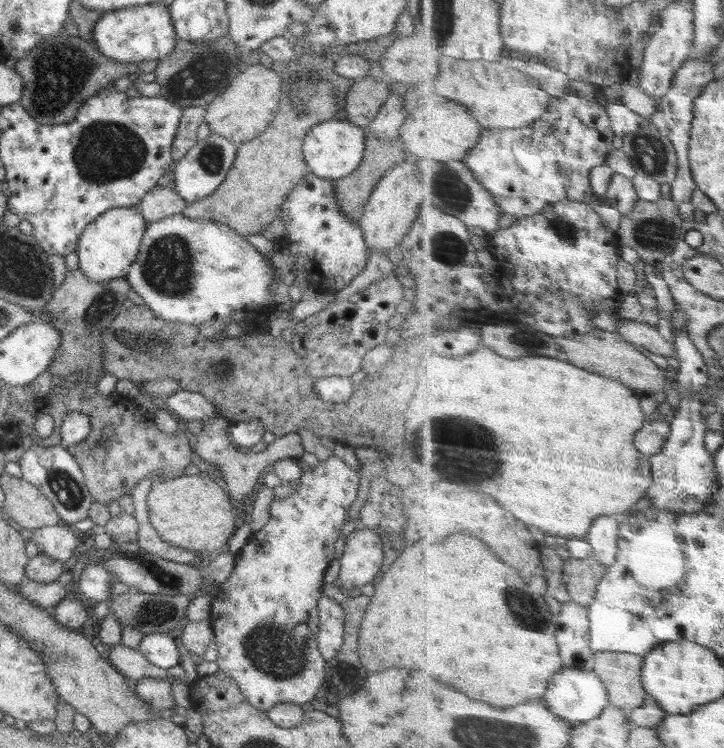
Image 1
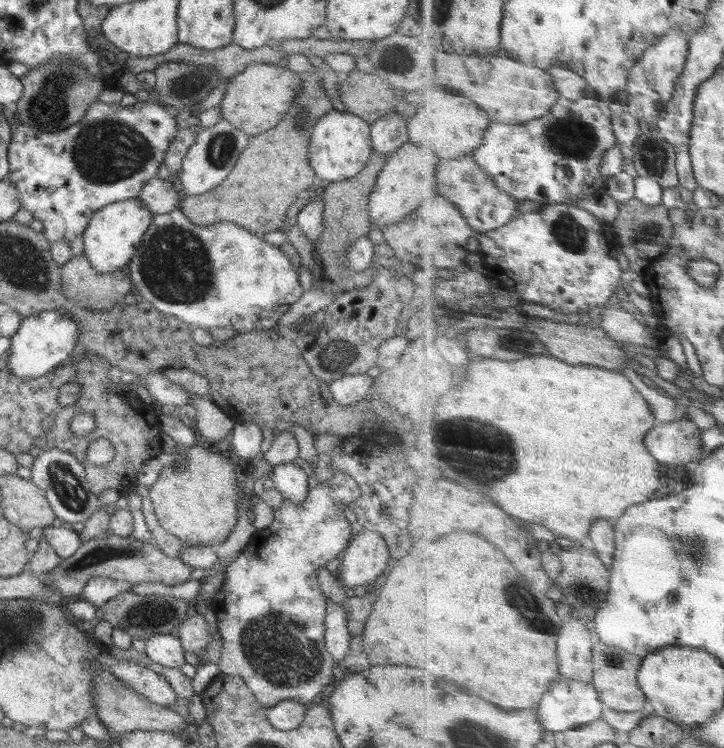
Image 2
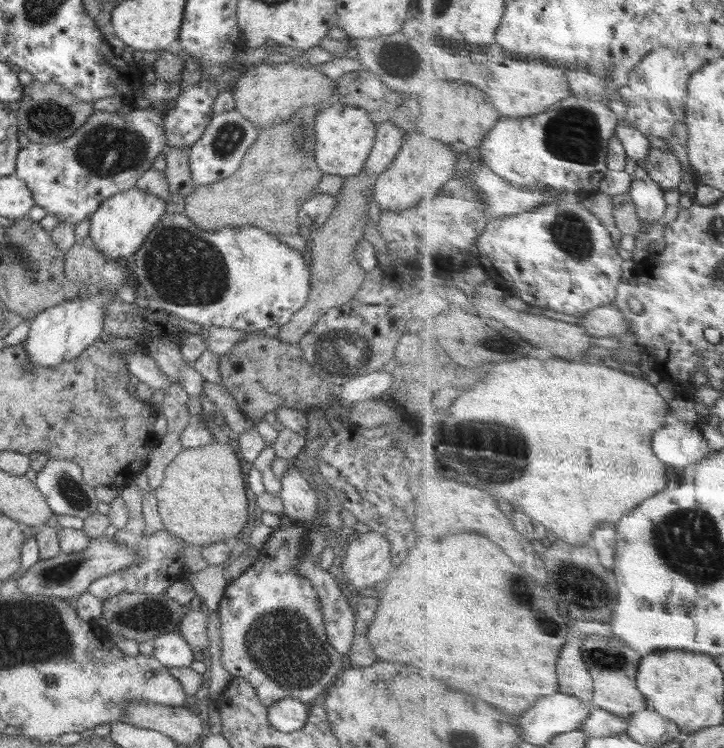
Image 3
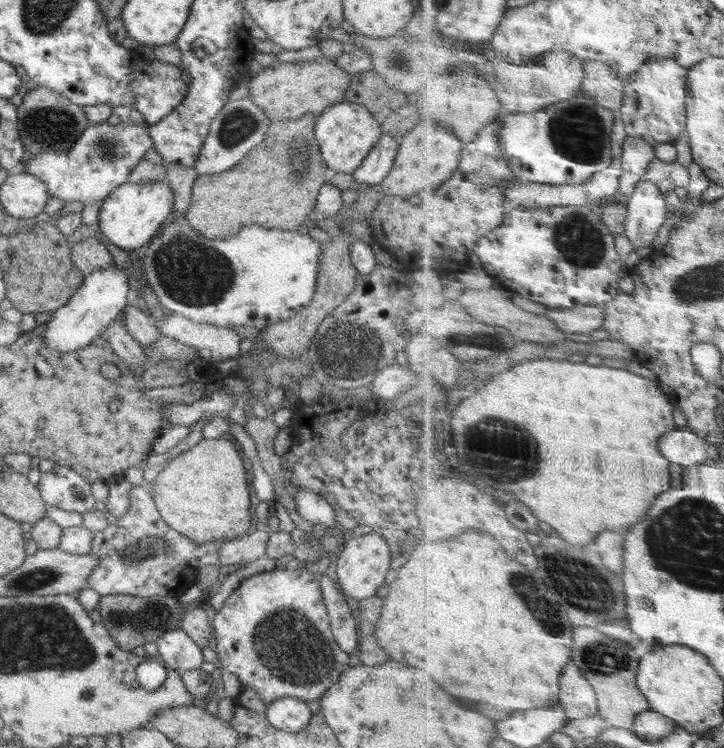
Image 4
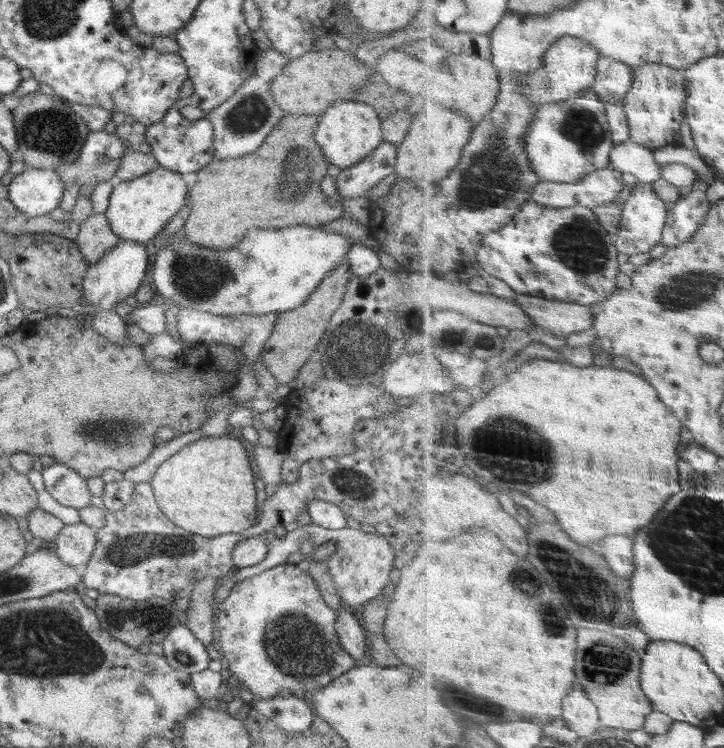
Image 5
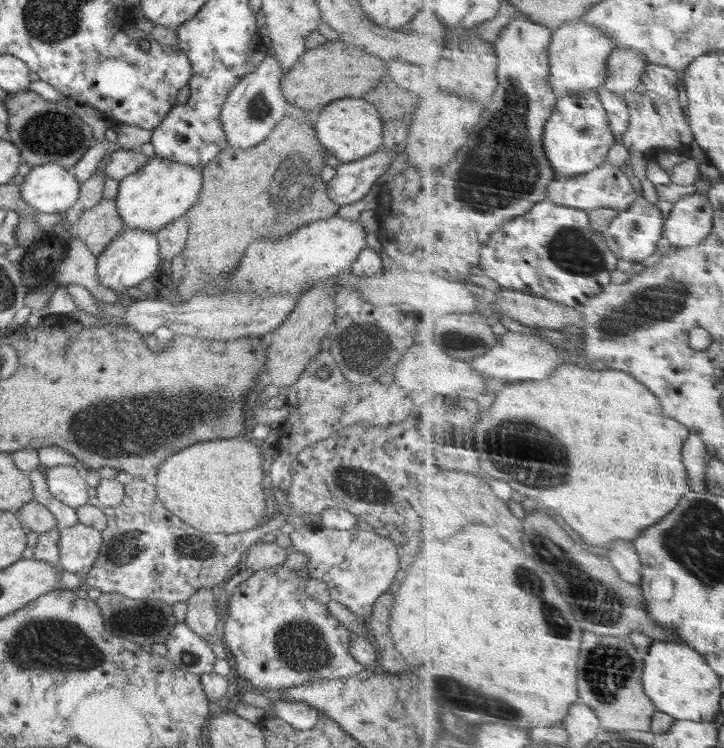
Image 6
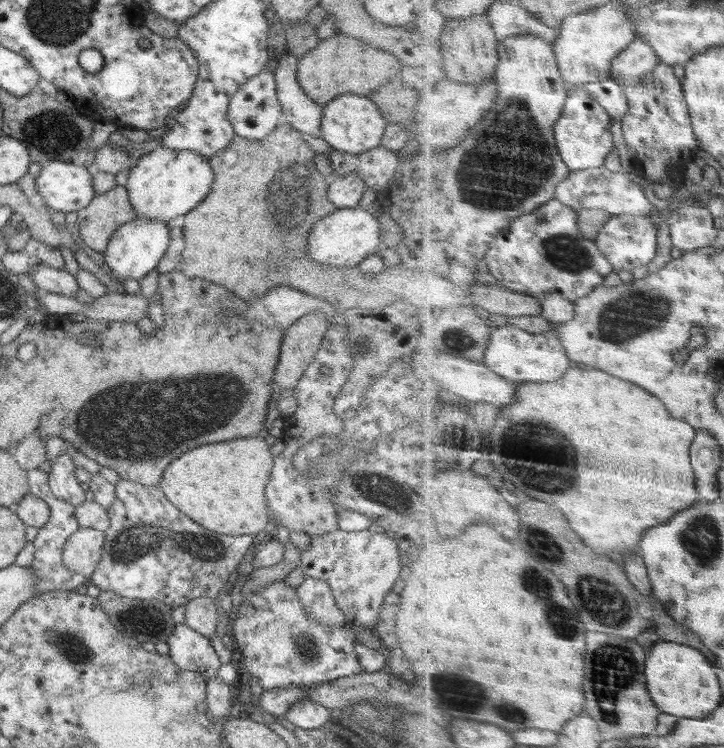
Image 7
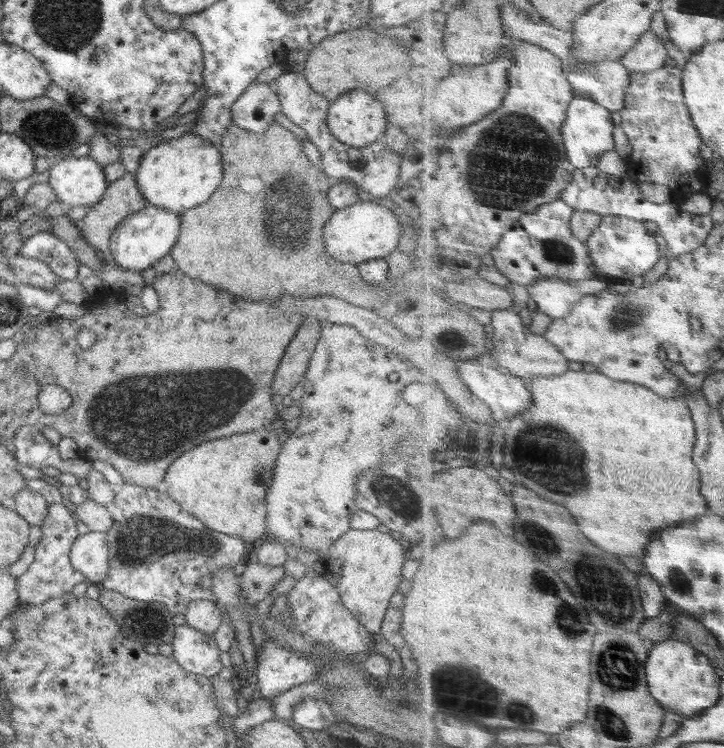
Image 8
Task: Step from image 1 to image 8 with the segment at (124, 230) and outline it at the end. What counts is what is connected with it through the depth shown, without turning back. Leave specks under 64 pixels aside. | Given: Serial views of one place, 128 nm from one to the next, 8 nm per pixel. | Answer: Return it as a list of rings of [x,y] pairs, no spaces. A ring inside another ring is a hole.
[[[192,132],[162,141],[143,154],[136,174],[136,184],[152,206],[182,214],[204,204],[224,179],[224,163],[218,146]]]

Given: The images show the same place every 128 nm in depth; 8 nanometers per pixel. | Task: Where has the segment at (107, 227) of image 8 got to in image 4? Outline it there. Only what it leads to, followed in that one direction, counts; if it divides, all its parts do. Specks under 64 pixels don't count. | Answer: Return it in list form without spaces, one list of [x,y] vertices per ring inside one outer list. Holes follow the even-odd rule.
[[[96,237],[73,243],[72,250],[75,255],[72,256],[71,261],[84,276],[93,270],[112,266],[114,262],[102,239],[96,239]]]

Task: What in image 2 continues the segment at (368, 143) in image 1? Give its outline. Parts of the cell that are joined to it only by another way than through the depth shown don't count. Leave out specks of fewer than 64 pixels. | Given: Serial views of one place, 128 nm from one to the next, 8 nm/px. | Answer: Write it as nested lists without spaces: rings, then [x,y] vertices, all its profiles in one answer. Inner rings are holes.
[[[373,150],[368,163],[359,174],[347,180],[326,183],[322,195],[325,204],[324,230],[319,242],[314,244],[317,258],[315,259],[315,266],[312,268],[312,275],[315,280],[312,289],[316,287],[322,289],[325,293],[330,293],[332,296],[338,296],[340,293],[365,288],[370,283],[372,277],[370,271],[354,272],[347,268],[345,250],[357,238],[366,237],[370,232],[369,196],[377,177],[383,170],[387,157]]]

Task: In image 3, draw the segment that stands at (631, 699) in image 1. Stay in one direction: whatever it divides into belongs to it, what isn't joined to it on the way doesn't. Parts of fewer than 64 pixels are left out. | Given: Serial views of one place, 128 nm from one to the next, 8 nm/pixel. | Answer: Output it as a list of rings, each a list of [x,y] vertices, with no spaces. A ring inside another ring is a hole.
[[[590,635],[581,643],[595,680],[594,702],[599,708],[626,719],[650,708],[647,695],[639,687],[638,674],[645,657],[641,652],[632,649],[624,639],[616,635]]]

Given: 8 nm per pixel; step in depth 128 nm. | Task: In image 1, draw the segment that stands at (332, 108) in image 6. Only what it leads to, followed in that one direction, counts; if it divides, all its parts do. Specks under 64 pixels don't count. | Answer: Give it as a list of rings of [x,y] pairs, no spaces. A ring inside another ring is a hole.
[[[333,118],[311,127],[301,144],[303,158],[310,173],[332,182],[350,176],[362,164],[364,149],[365,134],[362,127],[348,120]]]

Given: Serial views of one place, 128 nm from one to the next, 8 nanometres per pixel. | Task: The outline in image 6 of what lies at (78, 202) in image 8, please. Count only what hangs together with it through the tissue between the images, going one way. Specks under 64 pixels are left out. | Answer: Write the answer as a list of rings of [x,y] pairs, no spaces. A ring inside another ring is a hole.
[[[58,164],[32,167],[19,186],[22,198],[38,213],[60,213],[78,206],[81,184]]]

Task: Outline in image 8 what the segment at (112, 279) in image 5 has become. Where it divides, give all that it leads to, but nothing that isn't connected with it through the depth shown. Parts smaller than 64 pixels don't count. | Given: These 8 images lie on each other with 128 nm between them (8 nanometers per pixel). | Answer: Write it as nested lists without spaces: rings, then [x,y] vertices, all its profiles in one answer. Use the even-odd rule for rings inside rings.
[[[147,204],[142,210],[129,214],[112,231],[109,247],[116,264],[126,270],[146,270],[174,248],[180,234],[178,213]]]

